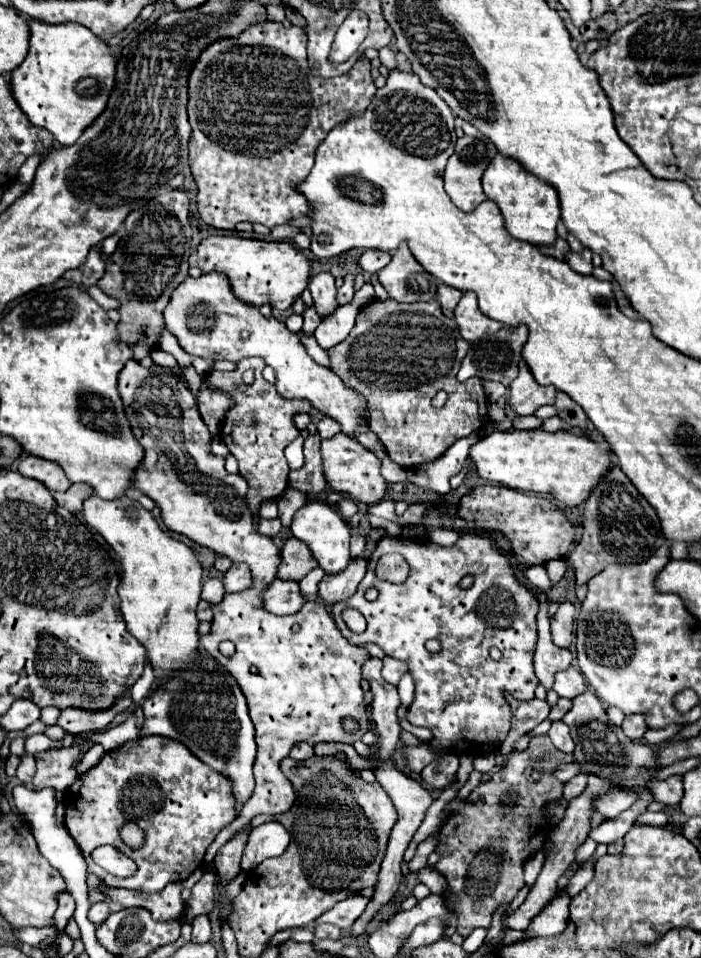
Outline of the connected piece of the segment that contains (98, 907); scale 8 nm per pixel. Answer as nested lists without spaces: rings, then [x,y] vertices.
[[[96,903],[96,905],[92,905],[88,917],[90,917],[90,921],[94,921],[94,925],[104,923],[106,917],[108,917],[108,905],[106,905],[106,903]]]

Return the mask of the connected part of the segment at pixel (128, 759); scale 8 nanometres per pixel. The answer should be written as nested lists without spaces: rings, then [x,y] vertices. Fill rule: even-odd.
[[[150,735],[108,751],[96,767],[78,775],[72,787],[64,791],[64,811],[64,825],[80,847],[88,871],[96,873],[108,887],[156,893],[172,881],[188,879],[202,865],[214,837],[236,819],[236,801],[224,775],[198,761],[182,743]],[[128,821],[144,831],[144,843],[138,849],[128,847],[118,837],[120,827]],[[106,843],[128,853],[138,865],[138,875],[116,879],[98,867],[90,853]]]

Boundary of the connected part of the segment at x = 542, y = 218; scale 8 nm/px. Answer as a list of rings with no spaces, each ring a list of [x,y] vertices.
[[[500,153],[486,167],[482,175],[482,187],[488,199],[496,201],[504,219],[506,229],[512,237],[528,241],[532,245],[552,245],[556,241],[556,223],[560,219],[560,199],[556,189],[528,173],[518,161],[512,157],[502,157]]]

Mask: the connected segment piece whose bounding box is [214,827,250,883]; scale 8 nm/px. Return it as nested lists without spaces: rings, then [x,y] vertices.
[[[250,827],[242,833],[238,833],[234,839],[230,839],[216,855],[214,867],[218,871],[218,883],[230,883],[242,869],[240,869],[240,857],[244,851],[244,845],[248,841]]]

